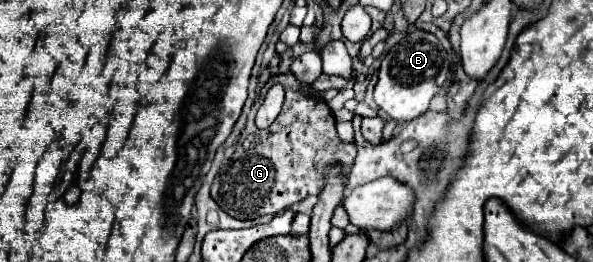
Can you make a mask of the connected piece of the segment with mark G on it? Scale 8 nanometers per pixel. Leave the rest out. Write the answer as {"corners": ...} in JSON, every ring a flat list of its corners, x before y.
{"corners":[[290,71,278,75,276,81,282,83,286,89,286,101,280,115,268,129,252,129,252,125,248,123,236,143,232,157,228,159,228,163,224,163,222,171,216,175,212,183,212,199,220,205,220,209,224,209,228,215,236,219,258,219,262,215,276,215,310,195,318,195,324,187,324,169,338,161,342,163,344,171,350,173,356,157,356,145,344,143,338,137,336,119,324,99,304,95,300,91,298,79]]}

